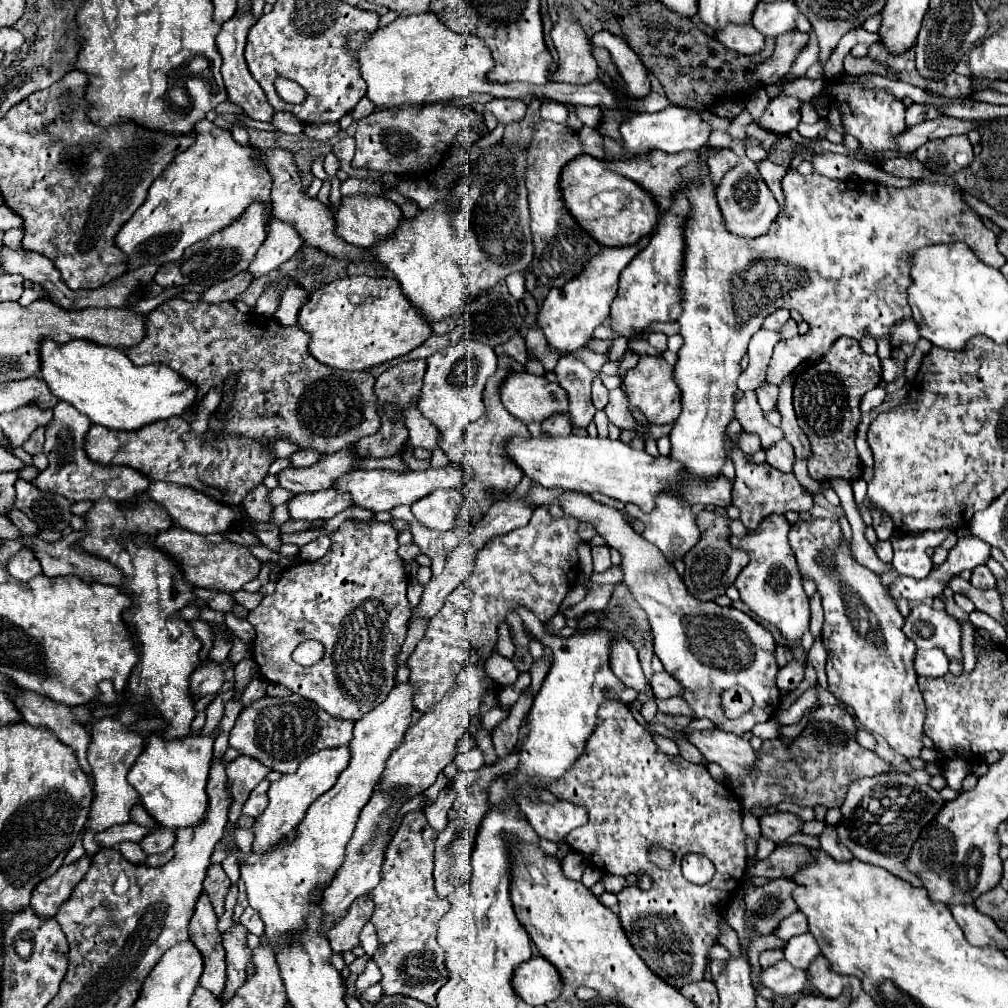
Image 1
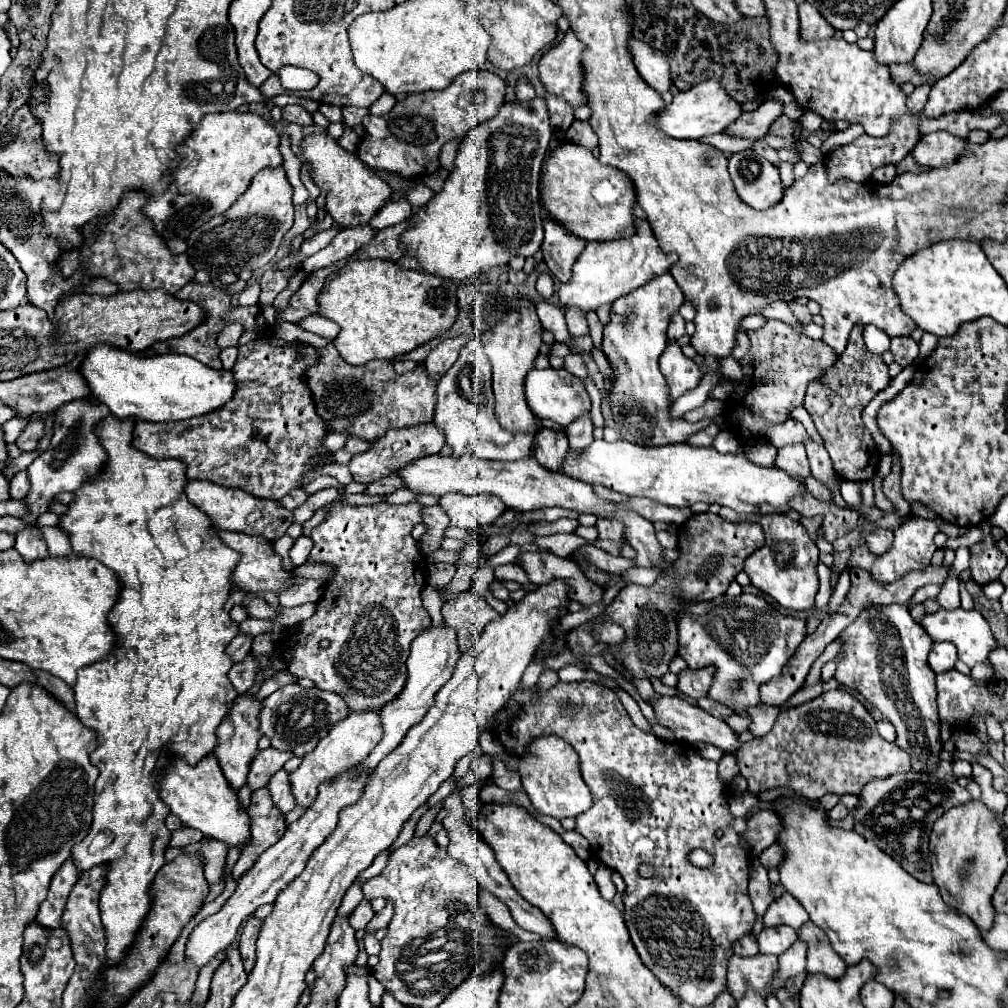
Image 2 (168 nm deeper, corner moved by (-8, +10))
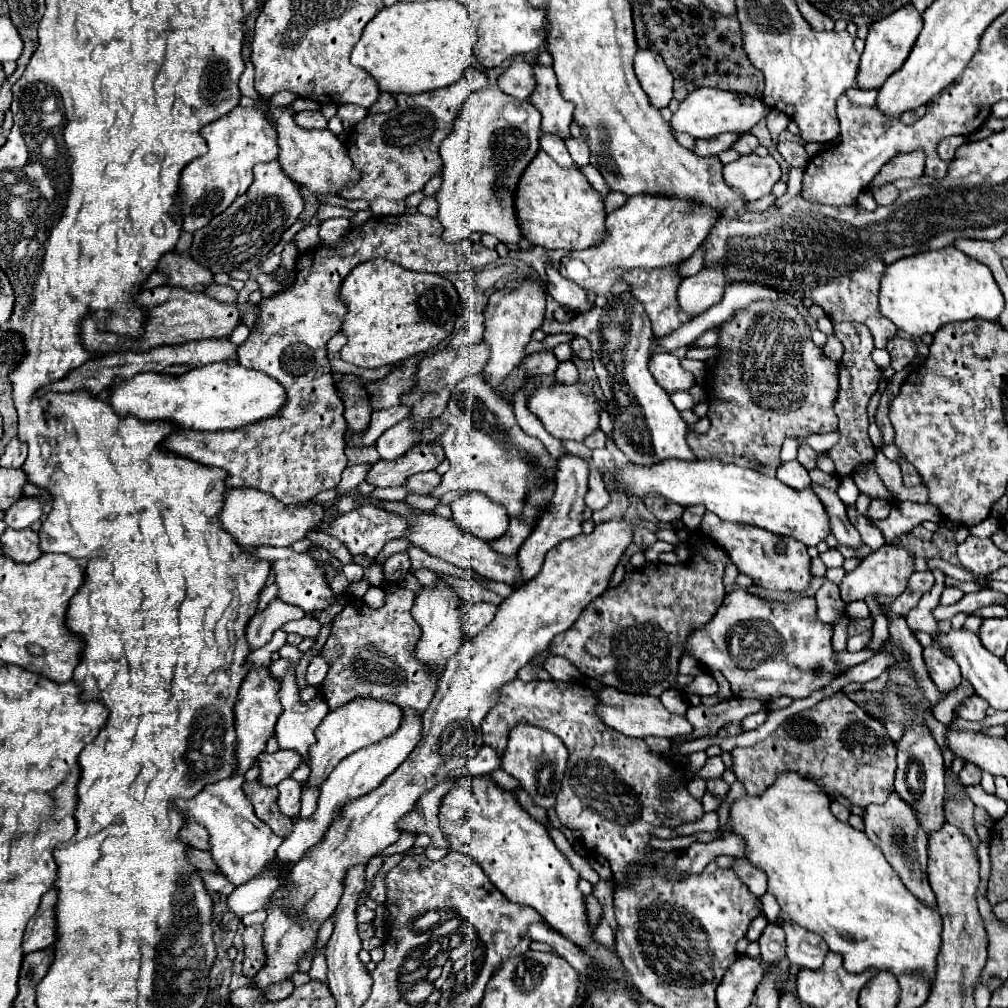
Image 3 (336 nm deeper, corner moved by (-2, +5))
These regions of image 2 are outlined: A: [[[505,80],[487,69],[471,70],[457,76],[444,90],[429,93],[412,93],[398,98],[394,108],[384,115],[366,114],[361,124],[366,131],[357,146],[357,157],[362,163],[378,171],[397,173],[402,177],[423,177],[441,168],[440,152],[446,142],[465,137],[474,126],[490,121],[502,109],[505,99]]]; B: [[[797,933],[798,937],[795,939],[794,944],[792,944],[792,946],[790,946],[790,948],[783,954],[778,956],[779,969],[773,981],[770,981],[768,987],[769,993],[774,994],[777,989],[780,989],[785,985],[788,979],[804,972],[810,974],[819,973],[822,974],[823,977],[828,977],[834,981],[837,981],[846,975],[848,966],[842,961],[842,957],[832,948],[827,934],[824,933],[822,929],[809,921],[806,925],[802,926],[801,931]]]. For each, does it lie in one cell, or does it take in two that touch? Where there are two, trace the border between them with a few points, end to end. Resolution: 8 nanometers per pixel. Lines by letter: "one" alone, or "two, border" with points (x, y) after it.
A: one
B: two, border (798, 937), (801, 937), (806, 942), (806, 971)

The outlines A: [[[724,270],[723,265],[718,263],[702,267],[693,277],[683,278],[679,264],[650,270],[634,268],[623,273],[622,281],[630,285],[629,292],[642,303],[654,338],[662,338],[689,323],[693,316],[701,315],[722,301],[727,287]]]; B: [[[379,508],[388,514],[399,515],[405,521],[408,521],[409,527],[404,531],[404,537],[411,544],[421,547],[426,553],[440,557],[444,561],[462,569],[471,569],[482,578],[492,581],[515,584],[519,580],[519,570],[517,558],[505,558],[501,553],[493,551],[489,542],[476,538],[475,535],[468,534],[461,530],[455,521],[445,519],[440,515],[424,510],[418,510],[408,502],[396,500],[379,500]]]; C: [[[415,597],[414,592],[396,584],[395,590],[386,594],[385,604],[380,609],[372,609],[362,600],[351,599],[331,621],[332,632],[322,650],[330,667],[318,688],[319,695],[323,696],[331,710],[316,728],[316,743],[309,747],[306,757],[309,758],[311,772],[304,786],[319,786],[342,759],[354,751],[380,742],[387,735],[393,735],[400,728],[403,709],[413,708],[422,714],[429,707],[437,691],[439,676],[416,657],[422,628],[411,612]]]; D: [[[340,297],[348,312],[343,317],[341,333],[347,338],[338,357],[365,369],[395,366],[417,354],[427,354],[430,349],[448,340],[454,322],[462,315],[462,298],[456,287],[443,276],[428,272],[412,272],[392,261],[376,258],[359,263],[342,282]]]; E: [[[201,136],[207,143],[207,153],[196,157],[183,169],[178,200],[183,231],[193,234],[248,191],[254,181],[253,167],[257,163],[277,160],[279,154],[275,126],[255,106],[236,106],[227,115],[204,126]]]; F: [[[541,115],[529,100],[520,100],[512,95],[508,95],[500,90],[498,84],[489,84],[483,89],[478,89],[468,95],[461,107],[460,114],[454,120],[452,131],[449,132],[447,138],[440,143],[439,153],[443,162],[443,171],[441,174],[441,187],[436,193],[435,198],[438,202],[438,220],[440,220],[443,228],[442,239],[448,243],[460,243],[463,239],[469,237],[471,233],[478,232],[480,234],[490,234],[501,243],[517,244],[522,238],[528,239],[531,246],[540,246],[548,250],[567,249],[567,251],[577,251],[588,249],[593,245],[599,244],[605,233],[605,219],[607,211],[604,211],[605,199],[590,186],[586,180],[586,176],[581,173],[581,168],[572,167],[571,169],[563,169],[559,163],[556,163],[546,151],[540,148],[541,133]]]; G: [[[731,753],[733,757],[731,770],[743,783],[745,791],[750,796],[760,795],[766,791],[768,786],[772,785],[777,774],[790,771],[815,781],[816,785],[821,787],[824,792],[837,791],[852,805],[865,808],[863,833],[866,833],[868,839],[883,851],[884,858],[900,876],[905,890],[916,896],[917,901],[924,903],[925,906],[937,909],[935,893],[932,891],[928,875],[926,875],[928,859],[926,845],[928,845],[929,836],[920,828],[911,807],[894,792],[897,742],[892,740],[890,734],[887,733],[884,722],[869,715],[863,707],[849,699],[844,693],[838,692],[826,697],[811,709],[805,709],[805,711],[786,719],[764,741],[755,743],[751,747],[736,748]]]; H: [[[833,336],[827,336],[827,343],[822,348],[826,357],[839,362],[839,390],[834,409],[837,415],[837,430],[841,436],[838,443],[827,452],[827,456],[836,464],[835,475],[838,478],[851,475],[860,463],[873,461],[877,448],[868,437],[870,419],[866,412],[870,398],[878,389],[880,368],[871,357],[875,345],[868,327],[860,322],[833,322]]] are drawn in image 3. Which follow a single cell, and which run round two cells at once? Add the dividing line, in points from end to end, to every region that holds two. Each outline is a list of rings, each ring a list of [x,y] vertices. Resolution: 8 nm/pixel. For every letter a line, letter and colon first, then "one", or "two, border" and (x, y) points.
A: two, border (683, 278), (676, 291), (676, 296), (679, 306), (692, 316)
B: one
C: two, border (402, 709), (393, 702), (366, 696), (351, 698), (331, 710)
D: one
E: one
F: two, border (540, 148), (523, 169), (513, 196), (515, 221), (522, 236)
G: two, border (893, 791), (883, 803), (871, 803), (864, 807)
H: two, border (833, 336), (839, 340), (843, 348), (840, 362)

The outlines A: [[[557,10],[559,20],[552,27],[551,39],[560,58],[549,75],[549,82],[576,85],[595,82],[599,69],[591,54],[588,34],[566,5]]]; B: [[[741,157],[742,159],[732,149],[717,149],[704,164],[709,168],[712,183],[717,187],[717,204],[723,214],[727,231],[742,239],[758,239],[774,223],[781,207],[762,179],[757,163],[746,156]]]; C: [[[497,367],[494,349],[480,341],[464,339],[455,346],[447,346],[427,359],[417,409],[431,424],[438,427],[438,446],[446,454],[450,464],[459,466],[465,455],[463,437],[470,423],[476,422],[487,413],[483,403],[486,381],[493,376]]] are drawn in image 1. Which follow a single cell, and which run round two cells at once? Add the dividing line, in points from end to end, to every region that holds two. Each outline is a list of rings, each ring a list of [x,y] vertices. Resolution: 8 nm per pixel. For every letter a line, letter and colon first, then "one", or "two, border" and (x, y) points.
A: one
B: two, border (739, 158), (721, 178), (717, 187)
C: one

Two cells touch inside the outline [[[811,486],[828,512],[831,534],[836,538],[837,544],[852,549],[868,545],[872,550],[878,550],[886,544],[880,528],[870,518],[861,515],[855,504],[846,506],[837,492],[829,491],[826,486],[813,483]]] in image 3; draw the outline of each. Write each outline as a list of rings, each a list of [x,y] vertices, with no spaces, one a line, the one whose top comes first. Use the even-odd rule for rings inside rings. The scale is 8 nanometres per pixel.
[[[811,484],[812,490],[818,494],[826,512],[828,512],[831,534],[836,538],[837,544],[845,545],[852,549],[858,549],[863,546],[863,541],[854,528],[854,525],[848,519],[847,506],[844,504],[837,492],[829,491],[826,486]]]
[[[855,504],[847,506],[847,514],[850,522],[853,523],[854,528],[858,530],[863,541],[863,545],[868,545],[872,550],[878,550],[880,547],[886,544],[884,534],[880,531],[880,528],[872,522],[870,518],[866,518],[865,515],[861,515],[856,509]]]

